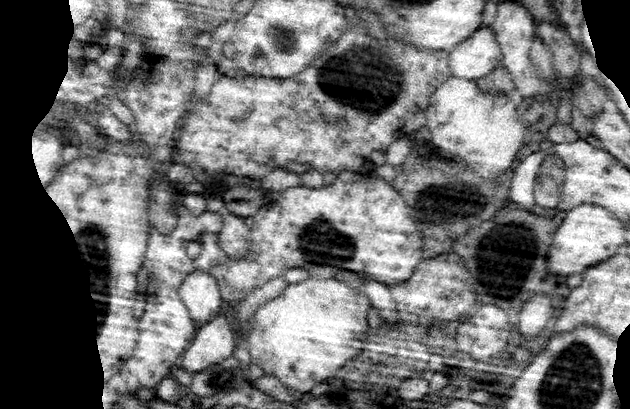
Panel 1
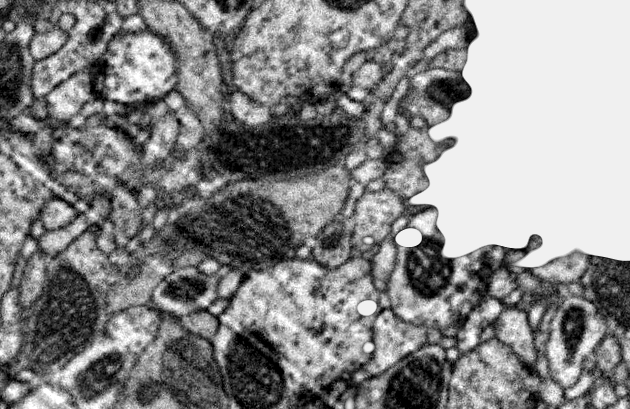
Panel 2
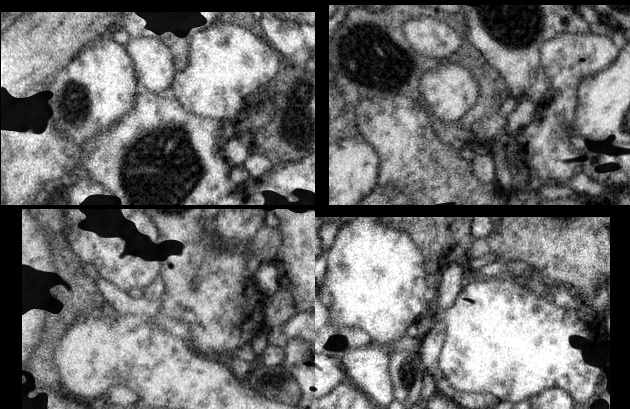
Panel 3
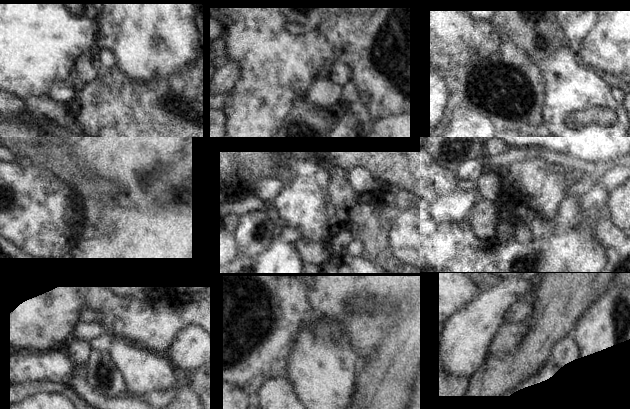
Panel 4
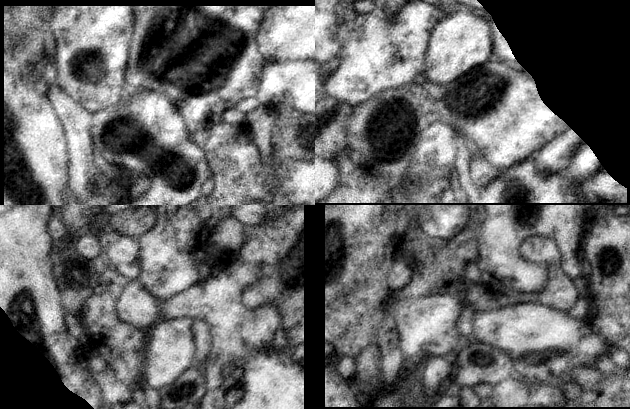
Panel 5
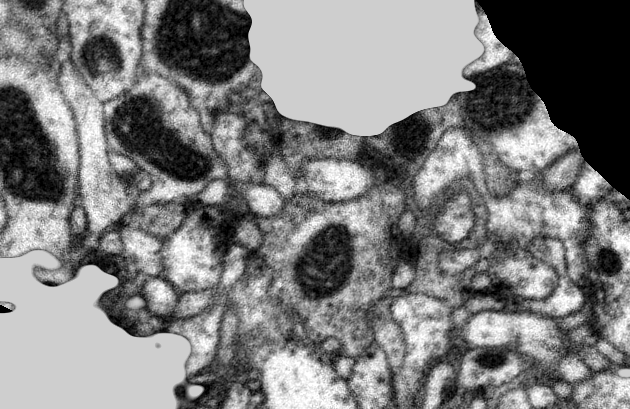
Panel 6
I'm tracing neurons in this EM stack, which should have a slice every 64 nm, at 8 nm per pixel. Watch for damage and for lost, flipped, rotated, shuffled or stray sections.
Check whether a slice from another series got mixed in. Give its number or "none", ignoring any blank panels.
2

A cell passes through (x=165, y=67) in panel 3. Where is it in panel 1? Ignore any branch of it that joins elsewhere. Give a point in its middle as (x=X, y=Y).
(x=479, y=56)

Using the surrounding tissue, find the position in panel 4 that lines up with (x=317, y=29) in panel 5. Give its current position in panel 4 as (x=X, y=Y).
(x=620, y=48)

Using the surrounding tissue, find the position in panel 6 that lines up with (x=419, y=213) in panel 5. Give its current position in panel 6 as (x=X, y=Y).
(x=424, y=215)

